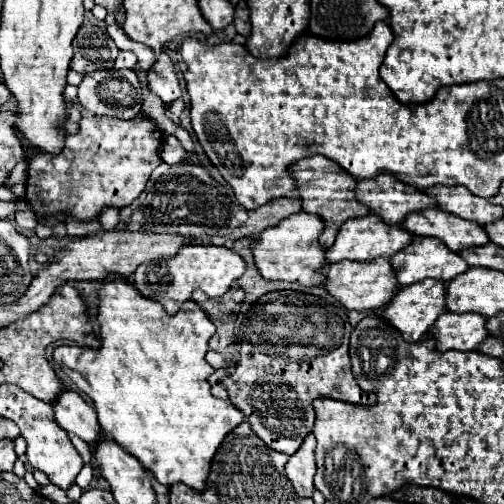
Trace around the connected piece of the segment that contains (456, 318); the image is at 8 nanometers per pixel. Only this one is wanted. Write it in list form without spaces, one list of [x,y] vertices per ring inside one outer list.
[[[442,313],[428,333],[436,341],[438,351],[474,351],[474,345],[488,337],[484,321],[486,317],[478,313]]]

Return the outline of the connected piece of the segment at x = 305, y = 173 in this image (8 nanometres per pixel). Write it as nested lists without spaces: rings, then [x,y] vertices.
[[[314,155],[314,157],[302,159],[294,165],[290,165],[290,173],[296,179],[298,199],[302,201],[302,211],[314,213],[324,221],[324,233],[318,239],[322,247],[330,247],[334,243],[334,237],[344,221],[370,213],[370,211],[366,211],[364,205],[358,205],[358,201],[354,197],[356,179],[348,177],[348,173],[340,165],[336,165],[334,161],[330,161],[322,155]]]

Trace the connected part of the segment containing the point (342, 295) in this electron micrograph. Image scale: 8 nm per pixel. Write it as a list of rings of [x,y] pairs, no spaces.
[[[384,257],[372,261],[340,261],[338,265],[326,265],[322,267],[322,275],[326,277],[324,289],[348,311],[376,311],[386,305],[390,297],[394,297],[394,291],[398,291],[398,285],[394,285],[394,273],[390,273],[390,261]]]

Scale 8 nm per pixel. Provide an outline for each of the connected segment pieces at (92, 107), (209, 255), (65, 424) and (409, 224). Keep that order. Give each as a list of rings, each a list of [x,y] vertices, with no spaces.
[[[132,69],[94,71],[78,85],[78,101],[96,115],[132,119],[142,109],[142,89]]]
[[[184,245],[174,257],[148,261],[140,265],[134,273],[132,285],[148,299],[158,301],[168,315],[176,315],[180,305],[190,299],[194,289],[202,289],[208,297],[222,297],[238,277],[242,277],[246,263],[228,247],[210,247],[210,245]]]
[[[66,389],[60,395],[60,399],[54,403],[54,413],[56,413],[56,423],[62,429],[76,433],[90,447],[90,455],[92,455],[90,467],[94,477],[100,479],[102,473],[98,473],[100,469],[98,469],[98,463],[94,461],[94,449],[102,441],[104,431],[98,425],[94,407],[90,407],[78,393]]]
[[[438,207],[420,209],[418,213],[410,213],[402,227],[412,235],[436,237],[440,239],[450,251],[460,251],[466,247],[478,247],[488,243],[484,229],[472,221],[454,217],[452,213],[440,211]]]

